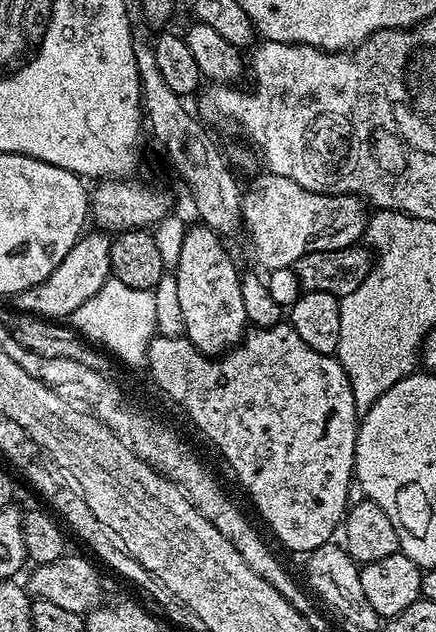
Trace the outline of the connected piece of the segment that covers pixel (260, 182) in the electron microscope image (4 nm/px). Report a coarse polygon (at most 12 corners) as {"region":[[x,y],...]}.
{"region":[[262,173],[243,221],[264,272],[356,246],[368,208]]}

